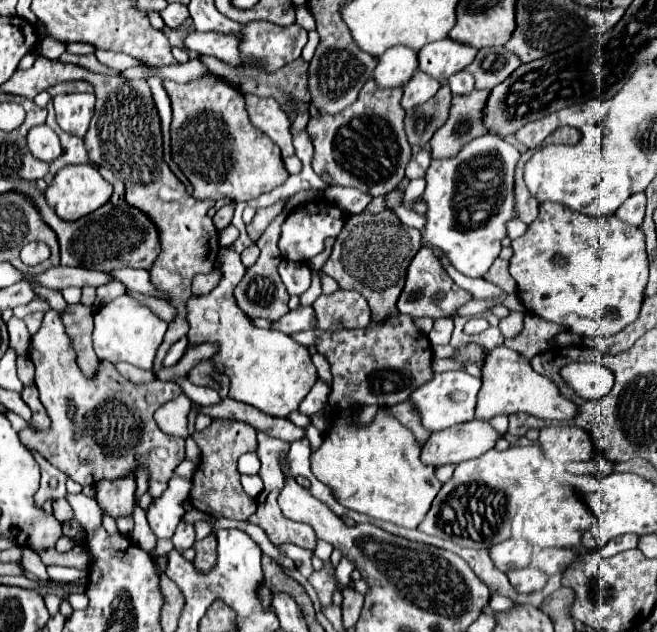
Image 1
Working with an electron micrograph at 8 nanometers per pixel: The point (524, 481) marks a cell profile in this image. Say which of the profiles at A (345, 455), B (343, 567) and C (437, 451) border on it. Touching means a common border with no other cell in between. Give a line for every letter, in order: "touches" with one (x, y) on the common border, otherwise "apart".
A: touches (430, 506)
B: apart
C: touches (475, 457)

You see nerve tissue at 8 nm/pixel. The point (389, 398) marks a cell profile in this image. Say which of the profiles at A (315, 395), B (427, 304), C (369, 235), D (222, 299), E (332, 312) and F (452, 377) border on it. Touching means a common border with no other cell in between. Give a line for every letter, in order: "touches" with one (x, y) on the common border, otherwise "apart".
A: touches (328, 394)
B: touches (405, 315)
C: touches (384, 318)
D: touches (298, 342)
E: touches (342, 329)
F: touches (420, 386)

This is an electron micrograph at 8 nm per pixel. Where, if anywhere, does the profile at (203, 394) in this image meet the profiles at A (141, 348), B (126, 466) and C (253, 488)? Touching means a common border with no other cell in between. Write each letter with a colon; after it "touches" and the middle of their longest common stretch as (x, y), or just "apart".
A: apart
B: touches (178, 385)
C: apart

